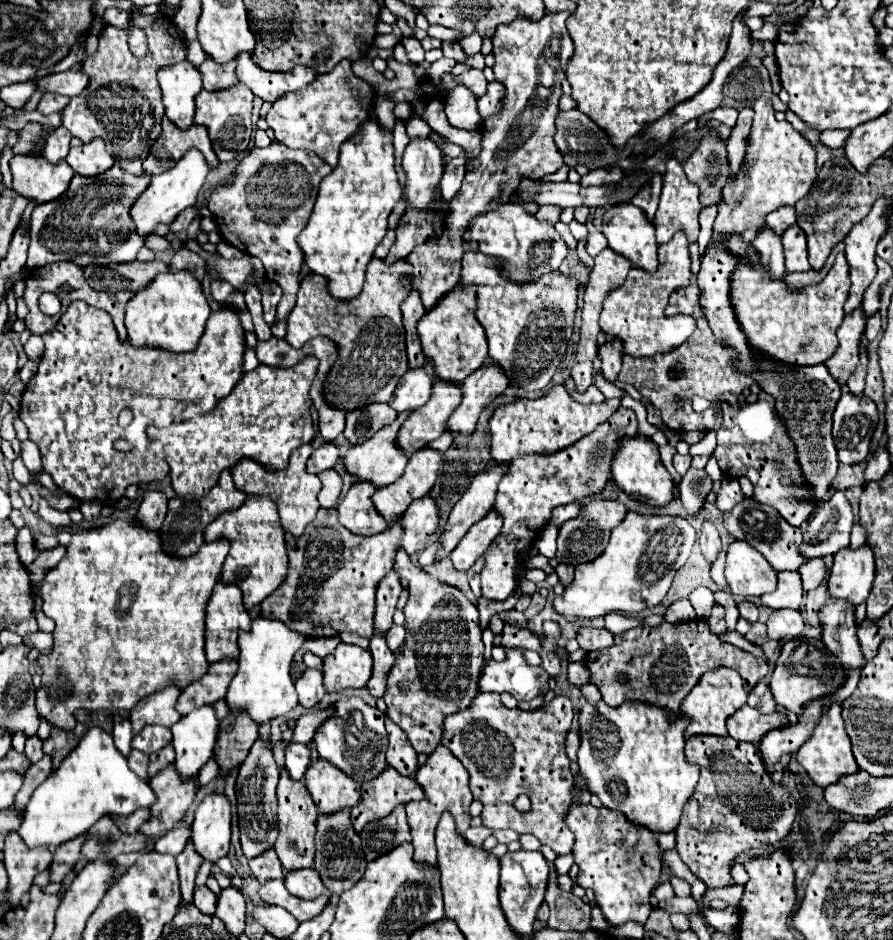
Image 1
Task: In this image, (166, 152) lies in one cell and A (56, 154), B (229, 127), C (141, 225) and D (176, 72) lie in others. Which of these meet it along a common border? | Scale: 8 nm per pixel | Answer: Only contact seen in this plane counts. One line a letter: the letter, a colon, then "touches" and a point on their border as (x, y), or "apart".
A: apart
B: touches (209, 138)
C: touches (180, 159)
D: touches (176, 126)

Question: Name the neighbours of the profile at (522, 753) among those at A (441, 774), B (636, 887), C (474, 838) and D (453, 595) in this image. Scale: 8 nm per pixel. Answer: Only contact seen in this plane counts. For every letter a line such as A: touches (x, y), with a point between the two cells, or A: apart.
A: touches (462, 765)
B: touches (568, 827)
C: touches (488, 827)
D: touches (452, 714)

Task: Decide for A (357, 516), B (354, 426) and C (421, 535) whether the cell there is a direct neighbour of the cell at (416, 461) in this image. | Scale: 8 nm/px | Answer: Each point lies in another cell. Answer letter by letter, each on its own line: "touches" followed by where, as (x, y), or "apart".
A: touches (375, 509)
B: apart
C: touches (412, 502)

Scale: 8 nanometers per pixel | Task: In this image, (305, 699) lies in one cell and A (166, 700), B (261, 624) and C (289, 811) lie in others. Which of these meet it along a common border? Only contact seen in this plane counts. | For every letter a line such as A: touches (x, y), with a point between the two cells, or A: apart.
A: apart
B: touches (296, 692)
C: apart

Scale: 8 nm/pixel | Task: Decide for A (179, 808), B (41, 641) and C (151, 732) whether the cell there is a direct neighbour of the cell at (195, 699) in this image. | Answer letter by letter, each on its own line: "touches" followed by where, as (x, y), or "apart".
A: apart
B: apart
C: apart

